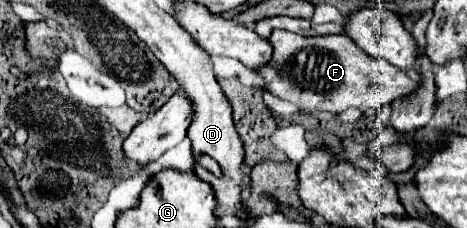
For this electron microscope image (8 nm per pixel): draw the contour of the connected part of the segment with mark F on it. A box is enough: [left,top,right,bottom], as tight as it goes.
[258,31,420,115]

